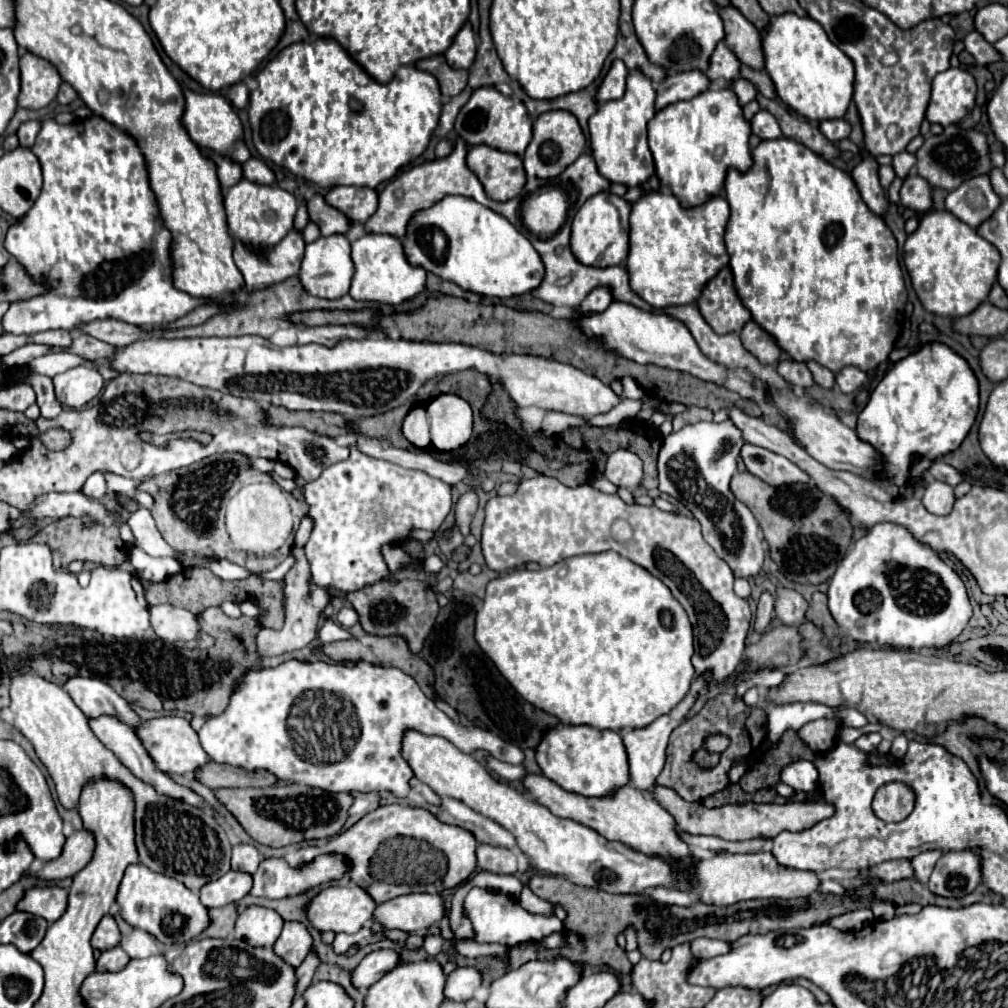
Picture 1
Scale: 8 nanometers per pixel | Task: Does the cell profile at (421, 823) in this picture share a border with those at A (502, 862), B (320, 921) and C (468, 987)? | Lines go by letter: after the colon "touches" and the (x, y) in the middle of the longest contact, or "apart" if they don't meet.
A: touches (476, 857)
B: touches (365, 891)
C: apart

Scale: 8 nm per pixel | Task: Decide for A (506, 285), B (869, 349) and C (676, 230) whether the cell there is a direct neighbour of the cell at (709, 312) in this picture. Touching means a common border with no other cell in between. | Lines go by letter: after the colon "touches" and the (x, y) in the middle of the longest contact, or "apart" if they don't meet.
A: apart
B: touches (737, 292)
C: touches (709, 281)

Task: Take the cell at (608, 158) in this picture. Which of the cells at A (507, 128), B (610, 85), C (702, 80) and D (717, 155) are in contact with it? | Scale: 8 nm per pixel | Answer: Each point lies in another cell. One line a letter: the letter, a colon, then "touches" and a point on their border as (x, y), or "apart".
A: apart
B: touches (623, 94)
C: touches (654, 99)
D: touches (647, 142)

